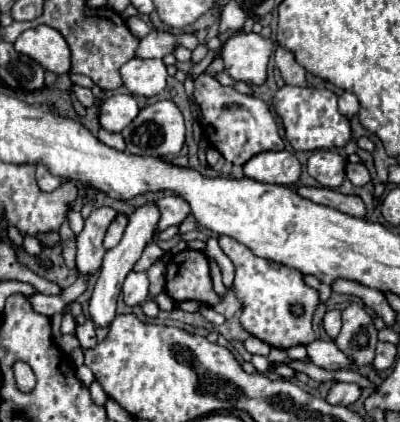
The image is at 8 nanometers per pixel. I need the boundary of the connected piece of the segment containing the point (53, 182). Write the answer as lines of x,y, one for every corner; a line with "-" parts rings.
39,163
37,165
37,181
39,181
39,187
43,189
43,191
55,191
59,185
61,185
61,177
57,177
57,175
53,175
49,169
47,169
47,165
43,165
43,163

